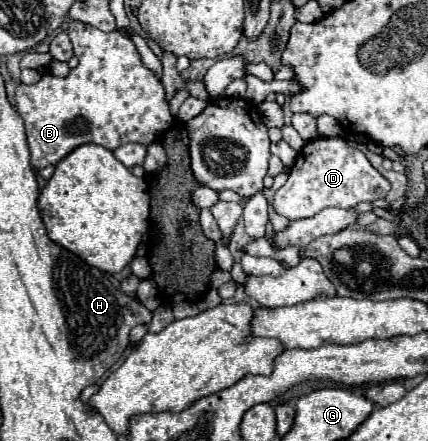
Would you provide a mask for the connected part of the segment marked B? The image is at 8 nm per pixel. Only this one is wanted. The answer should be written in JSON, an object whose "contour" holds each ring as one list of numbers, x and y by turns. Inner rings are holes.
{"contour":[[70,21,68,27,78,67,66,77,44,75,34,85,18,85,16,111,24,119,32,167,56,165,80,145,96,143,110,151,124,143,150,145,174,121,162,81,150,71,126,35,104,33,88,23]]}

